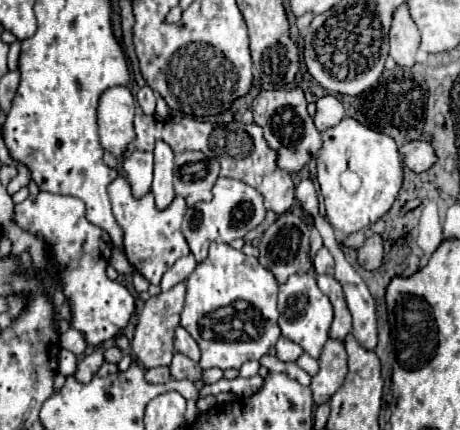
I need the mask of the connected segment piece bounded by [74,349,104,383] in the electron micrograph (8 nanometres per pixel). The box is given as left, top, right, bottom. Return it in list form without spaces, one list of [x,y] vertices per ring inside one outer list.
[[[96,349],[94,353],[86,355],[78,367],[76,367],[76,373],[74,373],[74,379],[78,383],[90,383],[90,379],[96,375],[98,367],[104,363],[104,357],[102,357],[102,349]]]

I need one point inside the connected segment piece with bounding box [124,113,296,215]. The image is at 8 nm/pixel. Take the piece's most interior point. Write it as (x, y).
(240, 148)

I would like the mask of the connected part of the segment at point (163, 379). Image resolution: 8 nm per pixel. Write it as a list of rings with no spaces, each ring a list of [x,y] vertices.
[[[154,367],[146,371],[146,381],[148,383],[168,383],[170,377],[170,369],[168,367]]]

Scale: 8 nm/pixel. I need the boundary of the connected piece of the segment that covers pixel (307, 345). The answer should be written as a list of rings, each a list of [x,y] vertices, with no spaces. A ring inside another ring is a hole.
[[[308,273],[292,275],[284,285],[280,285],[278,293],[278,325],[282,335],[294,343],[298,343],[310,357],[318,359],[322,353],[324,343],[328,341],[328,331],[332,323],[332,303],[330,299],[318,289],[316,279]]]

